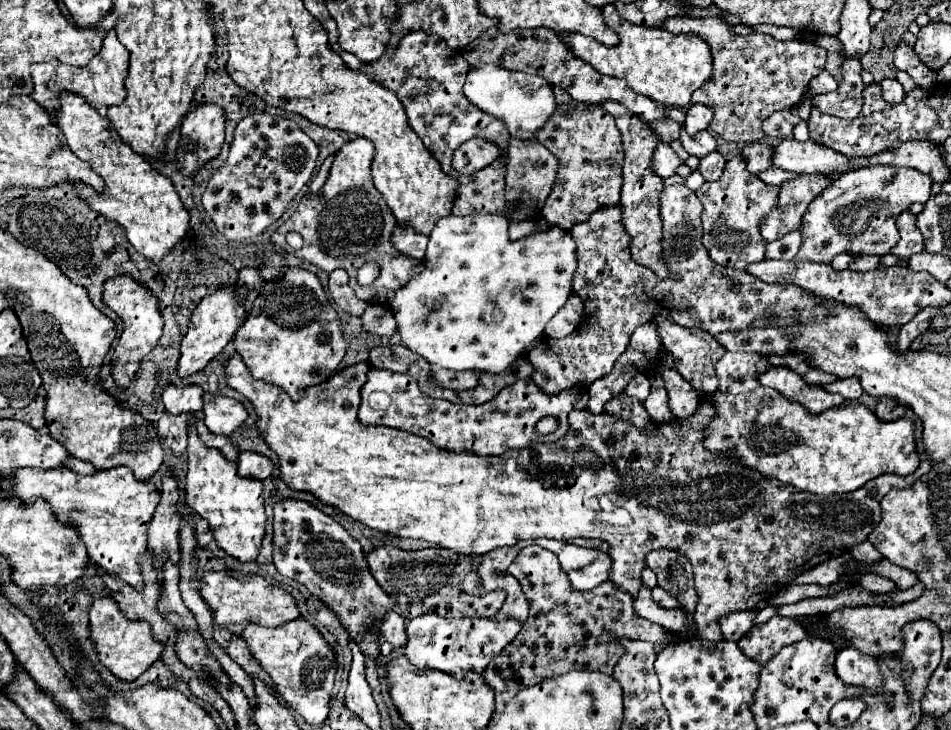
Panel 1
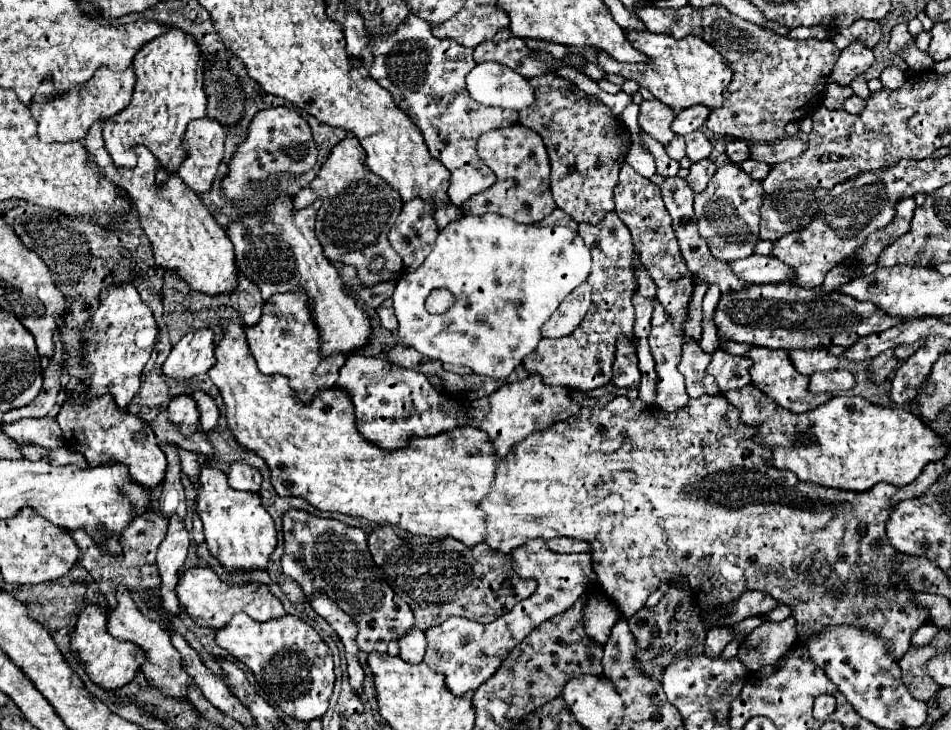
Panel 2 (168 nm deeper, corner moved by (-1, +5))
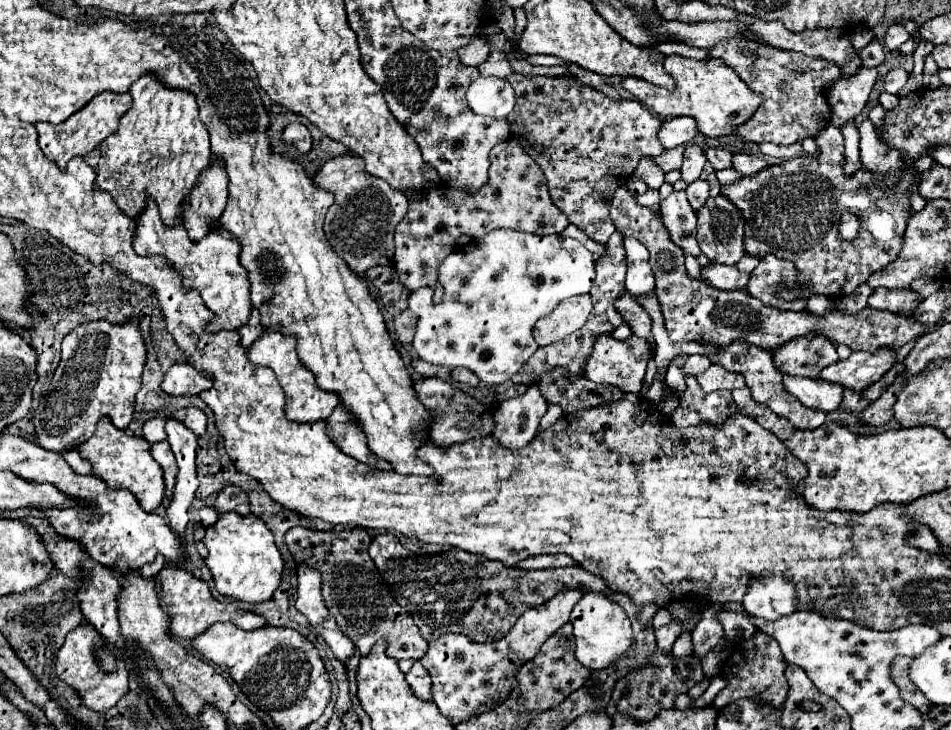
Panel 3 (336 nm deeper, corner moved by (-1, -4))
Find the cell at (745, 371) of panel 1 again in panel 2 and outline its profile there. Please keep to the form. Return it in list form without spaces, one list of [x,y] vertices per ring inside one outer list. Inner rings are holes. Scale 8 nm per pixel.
[[[717,349],[711,355],[711,363],[707,367],[707,373],[715,377],[717,385],[725,393],[729,389],[741,389],[751,383],[749,367],[751,367],[751,359],[735,357],[735,355],[725,353],[723,349]]]

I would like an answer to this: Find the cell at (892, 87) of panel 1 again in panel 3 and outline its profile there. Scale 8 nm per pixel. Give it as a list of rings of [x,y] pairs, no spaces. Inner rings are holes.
[[[901,68],[887,72],[887,76],[885,76],[885,90],[891,92],[891,94],[897,94],[897,92],[905,86],[907,76],[909,76],[909,74],[907,74],[905,70],[901,70]]]

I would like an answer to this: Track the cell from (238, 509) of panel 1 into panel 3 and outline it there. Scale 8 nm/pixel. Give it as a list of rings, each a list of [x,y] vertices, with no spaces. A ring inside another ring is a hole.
[[[237,512],[219,514],[219,520],[213,526],[205,528],[203,542],[209,550],[205,562],[213,574],[219,594],[251,604],[269,600],[273,596],[275,588],[279,586],[283,560],[279,548],[275,546],[271,530],[261,518],[251,514],[241,516]]]

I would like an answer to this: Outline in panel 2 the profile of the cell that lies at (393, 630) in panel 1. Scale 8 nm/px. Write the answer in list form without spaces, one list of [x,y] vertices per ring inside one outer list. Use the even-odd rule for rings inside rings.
[[[421,629],[411,631],[405,639],[399,639],[399,647],[401,647],[401,657],[407,663],[421,663],[425,655],[425,647],[427,647],[425,633]]]

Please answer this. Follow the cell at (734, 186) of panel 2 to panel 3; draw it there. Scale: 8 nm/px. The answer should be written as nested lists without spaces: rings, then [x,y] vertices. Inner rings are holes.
[[[717,194],[707,198],[705,206],[697,212],[697,242],[711,262],[737,264],[745,256],[745,220],[741,212],[737,212],[737,206],[725,200],[725,196]]]

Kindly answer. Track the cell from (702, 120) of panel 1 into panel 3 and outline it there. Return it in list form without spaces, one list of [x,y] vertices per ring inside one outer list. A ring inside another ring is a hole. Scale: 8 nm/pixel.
[[[669,118],[659,130],[659,140],[663,148],[685,146],[697,136],[697,124],[693,118]]]

